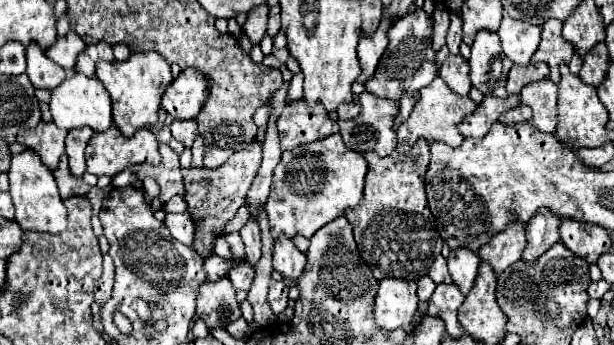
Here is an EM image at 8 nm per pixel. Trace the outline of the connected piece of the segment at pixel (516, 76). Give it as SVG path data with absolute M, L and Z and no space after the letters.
M534 63L534 65L528 65L528 67L518 67L518 65L514 65L514 67L510 69L506 89L508 89L510 95L514 95L514 93L520 93L522 87L526 87L528 83L546 79L548 75L550 75L550 71L548 71L548 65L544 65L544 63Z

